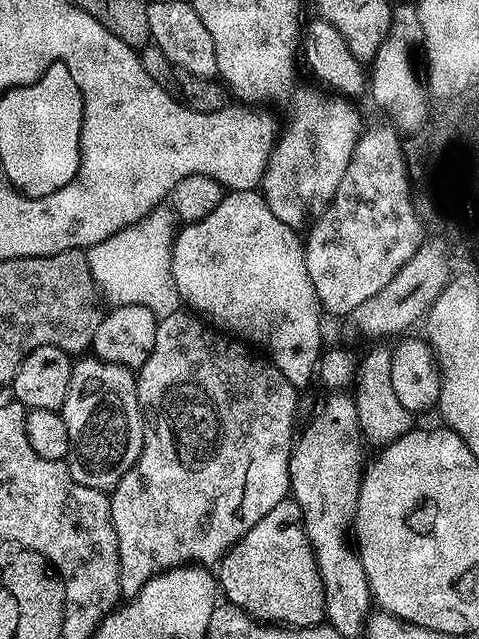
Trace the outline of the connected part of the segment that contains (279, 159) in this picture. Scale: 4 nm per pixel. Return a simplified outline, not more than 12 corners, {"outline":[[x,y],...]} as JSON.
{"outline":[[311,92],[259,190],[294,229],[324,213],[361,139],[347,100]]}

